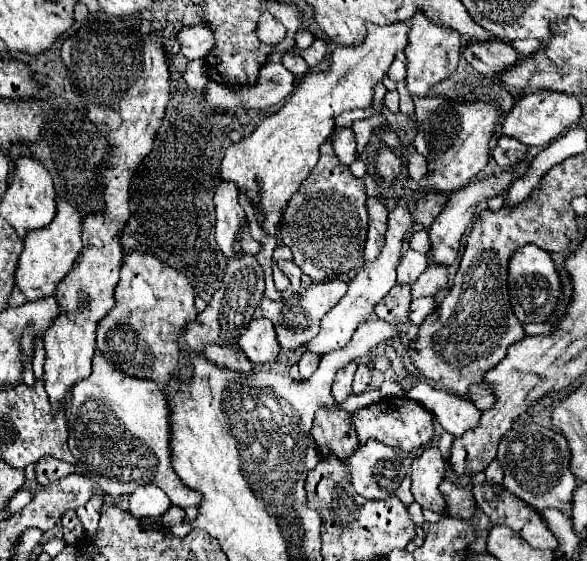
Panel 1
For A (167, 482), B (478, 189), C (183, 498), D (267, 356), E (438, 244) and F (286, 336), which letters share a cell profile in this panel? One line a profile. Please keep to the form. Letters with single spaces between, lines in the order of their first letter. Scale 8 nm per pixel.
A C
B E
D
F

